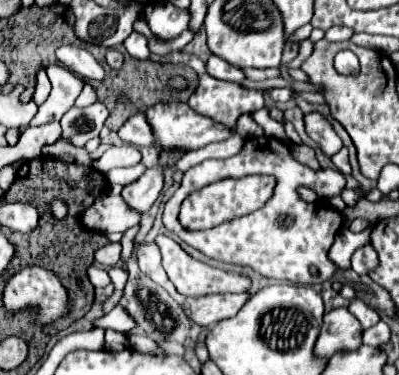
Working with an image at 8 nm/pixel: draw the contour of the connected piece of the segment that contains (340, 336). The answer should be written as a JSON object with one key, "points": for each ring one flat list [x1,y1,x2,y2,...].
{"points":[[347,307,333,309,323,315,323,327,315,343,315,357,329,359,343,351,353,351,361,345,361,325]]}

